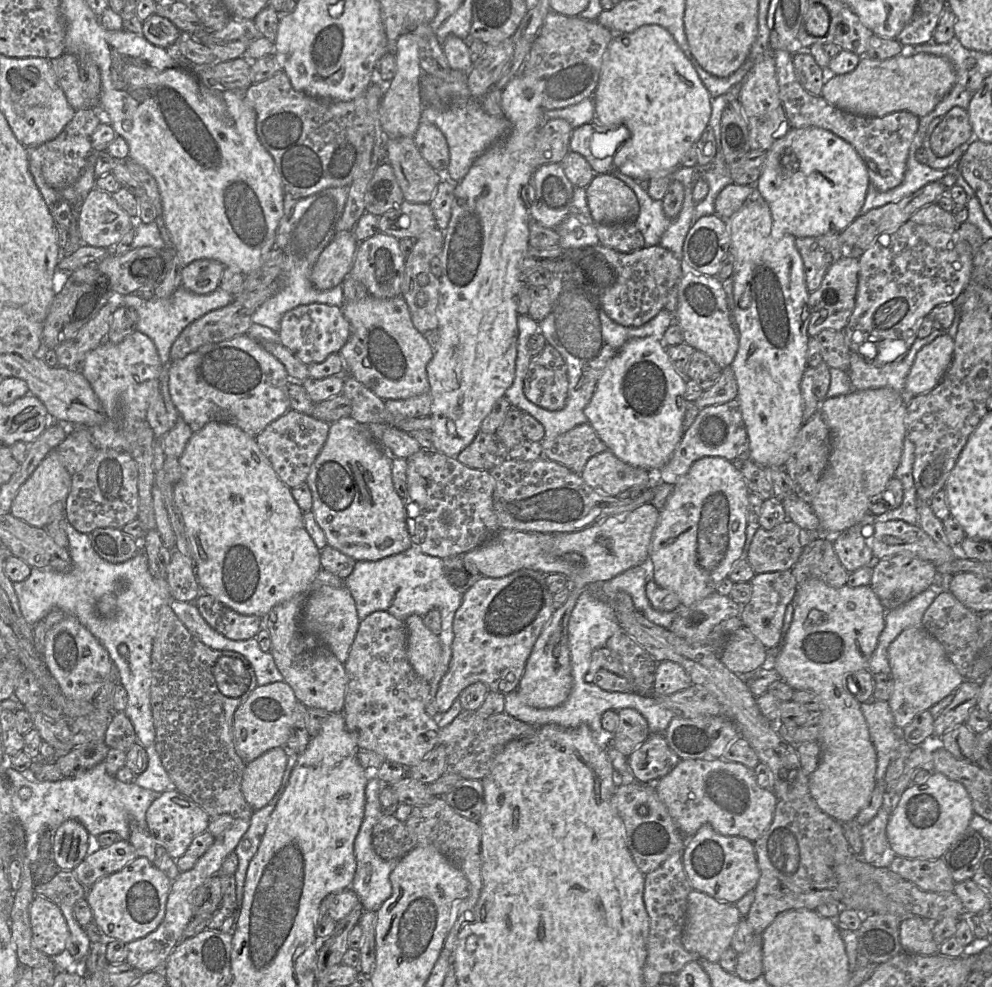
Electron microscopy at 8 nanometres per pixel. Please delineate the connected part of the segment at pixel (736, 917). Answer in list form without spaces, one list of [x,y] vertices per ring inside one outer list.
[[[692,889],[687,898],[682,945],[687,951],[697,953],[701,959],[718,962],[723,952],[731,946],[741,918],[742,915],[735,904],[720,902],[703,892]]]

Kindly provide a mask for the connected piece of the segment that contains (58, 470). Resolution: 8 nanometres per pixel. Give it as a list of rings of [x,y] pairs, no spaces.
[[[53,450],[20,487],[12,502],[10,513],[33,527],[45,528],[57,517],[65,515],[71,484],[72,476],[63,465],[58,452]]]

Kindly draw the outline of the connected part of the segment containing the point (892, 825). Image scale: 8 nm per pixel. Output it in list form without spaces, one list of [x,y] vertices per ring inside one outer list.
[[[933,773],[925,783],[913,783],[904,791],[888,821],[887,840],[897,856],[936,860],[970,826],[973,815],[972,800],[964,785]]]

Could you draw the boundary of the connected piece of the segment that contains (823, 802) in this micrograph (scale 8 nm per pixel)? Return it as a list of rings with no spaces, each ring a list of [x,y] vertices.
[[[809,577],[798,584],[793,605],[793,617],[783,647],[780,650],[768,650],[769,664],[777,671],[780,679],[794,690],[808,690],[819,698],[822,731],[818,743],[821,758],[818,767],[809,776],[809,793],[825,813],[840,823],[845,823],[855,819],[860,810],[869,803],[877,784],[876,750],[860,708],[861,703],[849,690],[847,678],[859,670],[868,669],[879,635],[885,627],[884,618],[887,611],[870,585],[844,585],[834,588],[815,577]]]

